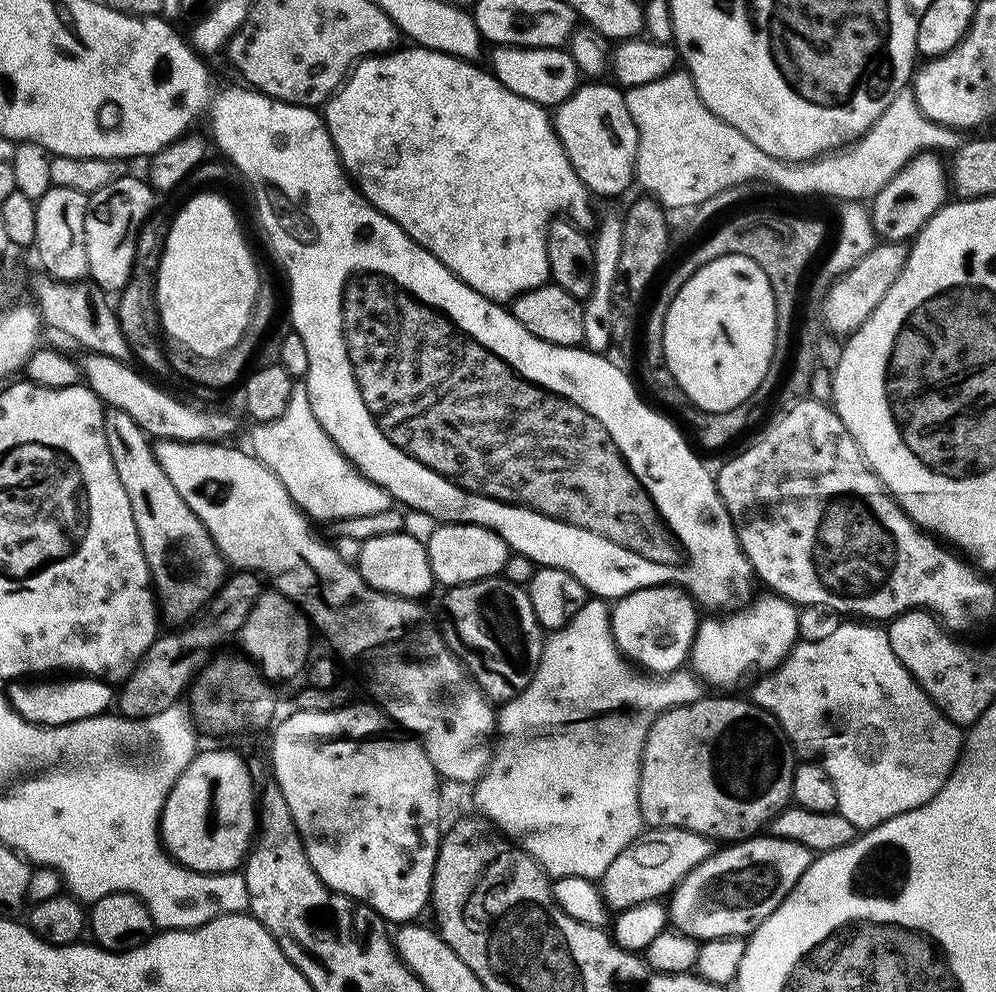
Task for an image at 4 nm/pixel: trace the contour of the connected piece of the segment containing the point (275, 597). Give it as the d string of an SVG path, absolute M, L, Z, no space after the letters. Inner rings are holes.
M275 590L261 591L258 602L254 602L254 610L240 627L238 641L249 660L260 669L264 679L269 682L288 680L305 671L309 663L308 632L310 624L303 612L287 600L282 593Z

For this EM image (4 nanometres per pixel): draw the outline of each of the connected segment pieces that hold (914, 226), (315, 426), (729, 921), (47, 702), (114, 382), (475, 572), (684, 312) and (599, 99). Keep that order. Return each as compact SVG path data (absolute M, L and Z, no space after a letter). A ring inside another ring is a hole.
M919 152L894 178L876 199L871 201L872 228L881 241L911 241L924 229L926 221L943 208L950 196L950 176L939 155L935 152Z
M293 383L290 402L279 419L261 421L252 427L249 447L253 456L283 482L291 500L309 519L335 522L393 507L392 496L362 475L323 430L314 417L305 383Z
M771 834L749 836L721 848L724 848L721 852L720 849L715 851L706 862L694 866L694 870L690 870L690 874L686 874L682 882L678 882L678 886L672 889L666 900L669 925L697 942L751 936L755 928L762 926L762 922L766 922L766 918L770 918L770 914L778 910L780 903L790 894L790 890L794 890L798 878L806 874L814 859L814 853L806 846Z
M72 674L67 678L40 678L35 682L12 682L7 688L8 701L17 714L31 724L44 724L48 728L105 715L111 709L108 707L114 704L114 688L109 681L83 674Z
M88 352L85 357L85 360L82 360L83 383L108 408L126 410L126 414L130 414L130 418L134 418L134 422L138 422L138 426L142 426L142 430L147 432L149 437L156 440L210 444L227 441L227 436L235 434L236 420L230 413L199 412L198 409L183 404L178 397L171 396L164 388L159 388L155 379L149 378L131 363L100 356L94 352Z
M445 524L436 526L436 530L425 541L427 557L433 579L440 585L456 588L459 584L469 584L475 580L485 580L487 576L503 573L510 555L507 542L497 532L491 532L477 524Z
M718 258L702 266L702 270L678 290L674 302L670 302L670 310L664 319L664 362L670 374L674 374L683 399L691 407L704 412L734 410L734 406L746 402L746 398L758 390L762 378L766 378L770 358L774 358L775 337L776 307L766 274L762 274L760 267L750 258Z
M584 82L579 85L572 96L554 108L552 127L562 142L578 178L589 193L600 196L620 196L628 187L633 187L636 174L636 155L638 154L638 130L634 126L634 118L630 118L630 110L626 110L626 98L615 83Z

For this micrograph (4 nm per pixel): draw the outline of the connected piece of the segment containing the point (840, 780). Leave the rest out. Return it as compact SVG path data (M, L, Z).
M872 622L844 623L848 624L838 625L833 632L828 632L825 636L818 637L817 640L801 639L778 668L772 669L771 672L761 675L757 679L760 681L753 686L750 699L759 708L765 708L767 712L774 714L774 718L788 735L789 744L799 755L800 752L804 755L801 757L805 761L820 764L822 770L826 770L826 774L830 774L830 782L834 782L834 791L838 794L836 811L842 814L842 818L846 818L858 830L867 830L890 818L898 818L898 814L906 814L906 810L914 810L918 806L930 802L930 798L934 798L934 794L938 794L938 790L942 790L946 778L950 778L954 766L960 760L965 737L962 735L961 725L946 718L944 713L937 708L936 703L924 693L922 686L918 686L918 682L908 673L906 666L902 666L902 662L898 662L898 657L895 656L894 649L890 646L887 627L877 626Z

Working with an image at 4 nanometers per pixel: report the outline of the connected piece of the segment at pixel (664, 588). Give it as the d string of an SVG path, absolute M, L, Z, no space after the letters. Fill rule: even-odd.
M659 584L619 597L611 605L612 633L623 656L637 669L657 677L685 667L696 637L698 605L676 584Z

